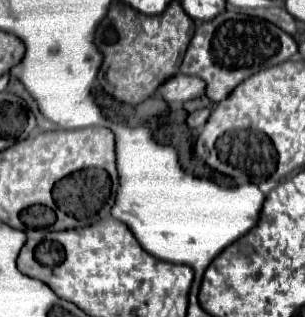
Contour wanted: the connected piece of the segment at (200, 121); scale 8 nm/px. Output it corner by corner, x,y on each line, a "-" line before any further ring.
203,108
203,110
195,110
195,112
191,112
191,114
187,116
187,124
189,124
189,128
199,128
199,126
203,126
203,124
207,122
209,114
211,114
209,108

